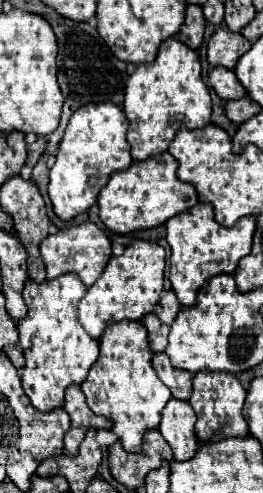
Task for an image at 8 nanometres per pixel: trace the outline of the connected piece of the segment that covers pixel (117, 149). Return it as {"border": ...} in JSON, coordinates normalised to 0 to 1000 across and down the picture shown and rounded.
{"border":[[[338,209],[278,229],[224,294],[217,327],[186,347],[186,404],[232,448],[262,448],[361,416],[376,387],[414,367],[422,351],[483,343],[506,331],[483,258],[490,245],[475,229],[430,209]]]}

